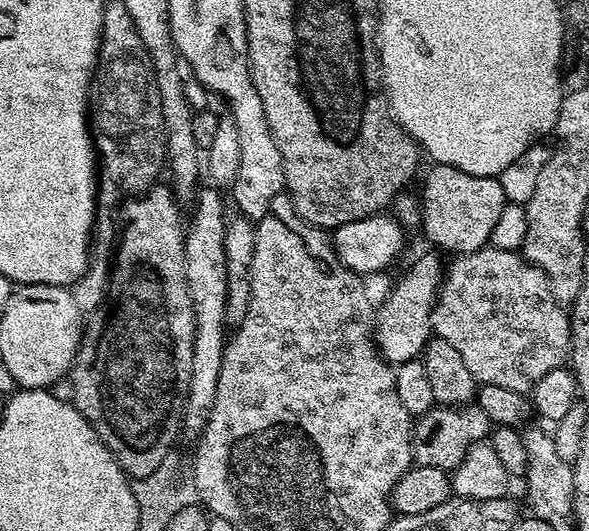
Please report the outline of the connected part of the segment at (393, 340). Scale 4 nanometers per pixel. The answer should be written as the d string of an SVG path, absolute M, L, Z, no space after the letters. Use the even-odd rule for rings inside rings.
M437 253L434 254L420 255L407 268L406 275L391 288L386 303L377 307L374 316L374 342L382 357L391 364L417 359L430 343L434 328L430 317L444 277L444 262L437 258Z

